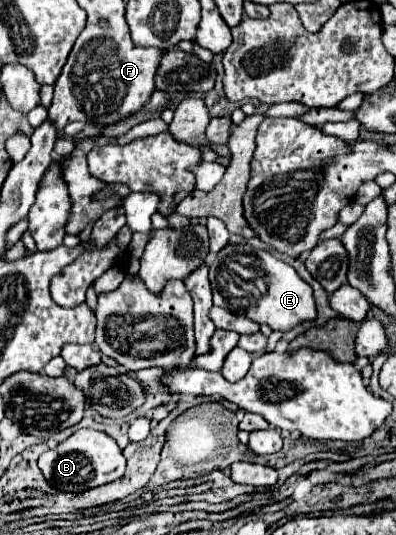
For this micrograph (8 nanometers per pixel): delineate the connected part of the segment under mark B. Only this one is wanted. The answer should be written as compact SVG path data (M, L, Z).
M77 429L55 449L49 449L39 457L39 469L55 489L77 493L119 479L125 473L125 457L115 439L105 431Z

